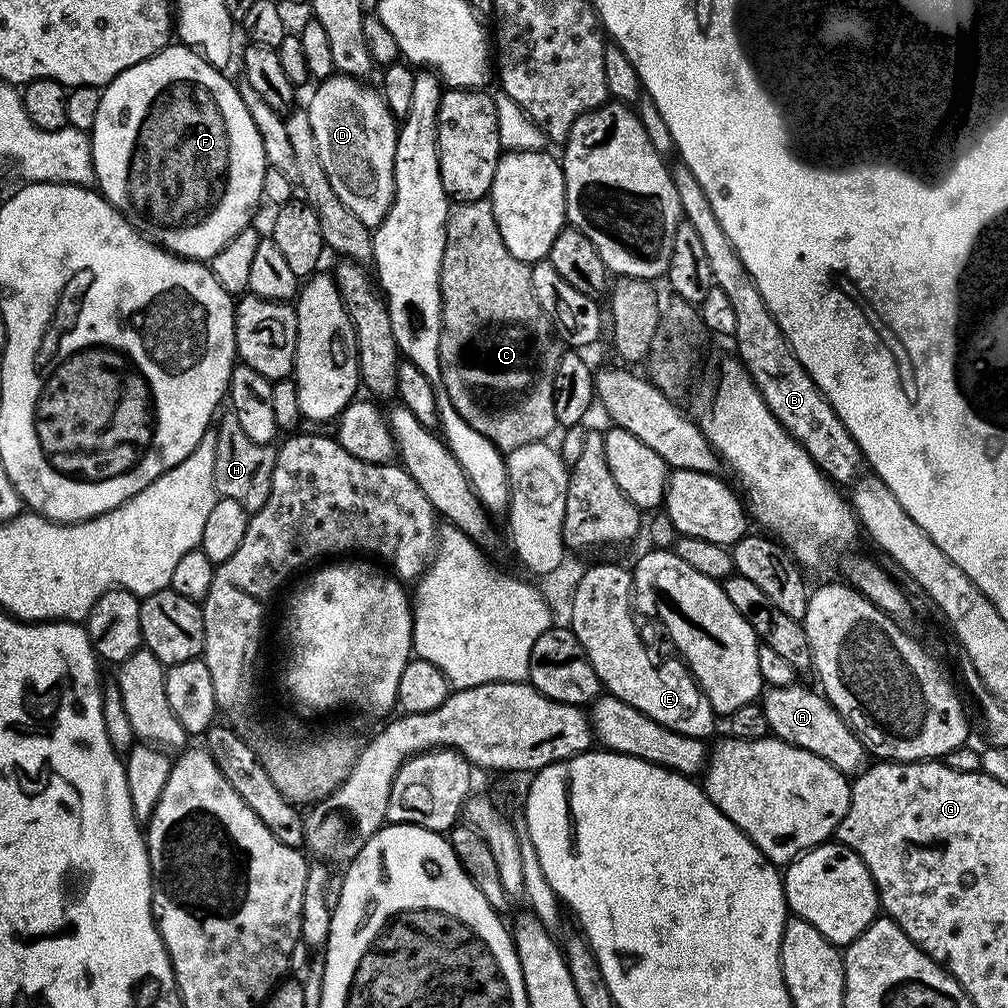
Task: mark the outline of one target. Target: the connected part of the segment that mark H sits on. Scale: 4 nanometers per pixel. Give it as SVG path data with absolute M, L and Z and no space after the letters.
M230 410L225 411L225 416L219 417L215 425L216 453L214 454L214 486L217 497L225 496L234 498L248 513L257 512L262 506L266 506L266 498L270 498L270 478L274 478L274 466L276 465L277 449L272 444L259 444L253 442L249 436L238 426L238 418Z

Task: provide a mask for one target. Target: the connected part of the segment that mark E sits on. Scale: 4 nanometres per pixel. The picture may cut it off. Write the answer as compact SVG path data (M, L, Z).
M596 564L588 568L580 576L576 589L572 592L572 633L578 638L586 658L590 658L590 666L594 666L594 674L598 674L603 691L609 696L617 696L622 702L634 706L634 710L642 710L646 718L654 718L662 726L670 730L678 730L678 734L693 736L699 740L708 738L716 728L718 714L710 706L706 694L696 685L688 665L679 658L664 660L655 664L640 632L636 629L636 620L632 617L634 593L632 591L632 574L620 564Z

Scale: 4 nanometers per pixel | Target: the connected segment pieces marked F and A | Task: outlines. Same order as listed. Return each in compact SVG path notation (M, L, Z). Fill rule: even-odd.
M169 43L167 48L154 54L149 60L138 62L138 66L130 66L130 70L122 70L102 91L102 106L98 106L98 118L94 118L94 126L90 133L92 142L92 165L96 171L95 187L100 195L105 196L112 205L143 235L149 237L154 244L159 244L167 252L173 252L184 260L211 262L230 242L230 238L238 235L242 229L249 227L252 221L252 207L261 203L264 191L262 182L268 169L266 150L262 150L262 137L258 135L258 126L254 126L254 118L250 118L250 110L246 110L246 102L238 94L235 83L224 77L225 73L213 64L207 64L199 52L179 43Z
M793 682L777 688L769 687L763 693L762 707L769 733L787 744L793 744L802 750L810 750L810 754L826 758L839 772L859 773L866 764L864 741L848 727L848 723L840 717L836 707L828 701L828 697L813 688L803 688L800 682Z

